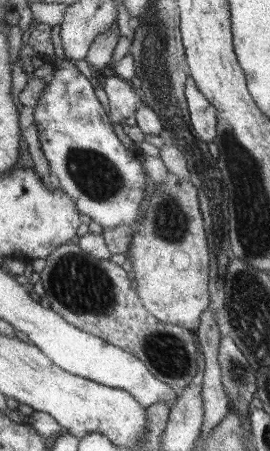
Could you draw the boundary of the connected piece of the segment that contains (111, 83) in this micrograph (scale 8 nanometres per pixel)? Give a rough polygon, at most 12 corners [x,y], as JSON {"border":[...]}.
{"border":[[105,77],[111,123],[133,117],[142,106],[131,84]]}

